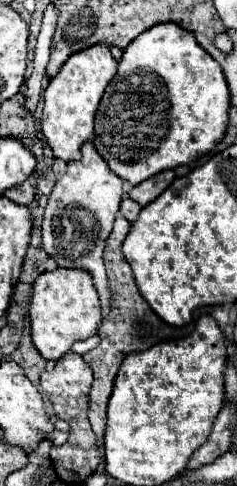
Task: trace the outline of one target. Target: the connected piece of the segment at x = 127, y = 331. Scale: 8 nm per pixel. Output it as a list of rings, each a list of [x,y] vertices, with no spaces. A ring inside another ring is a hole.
[[[116,217],[114,229],[112,229],[110,237],[106,239],[106,249],[104,249],[104,265],[106,265],[106,273],[108,273],[108,279],[110,279],[110,291],[112,291],[112,297],[114,297],[114,305],[112,305],[112,313],[108,317],[104,317],[104,321],[98,327],[100,345],[84,355],[86,363],[94,371],[94,383],[92,383],[92,389],[90,389],[90,395],[88,395],[88,403],[90,403],[88,419],[90,419],[94,435],[96,435],[98,451],[104,449],[102,441],[104,441],[104,431],[106,431],[106,407],[108,407],[108,399],[110,399],[110,393],[112,393],[116,371],[118,371],[124,355],[128,355],[130,351],[150,349],[152,345],[162,343],[162,341],[176,341],[184,335],[182,329],[172,327],[166,321],[162,321],[152,311],[148,301],[140,295],[136,279],[132,275],[132,269],[126,263],[124,253],[122,253],[122,243],[124,243],[128,231],[130,231],[130,223],[124,217]]]

